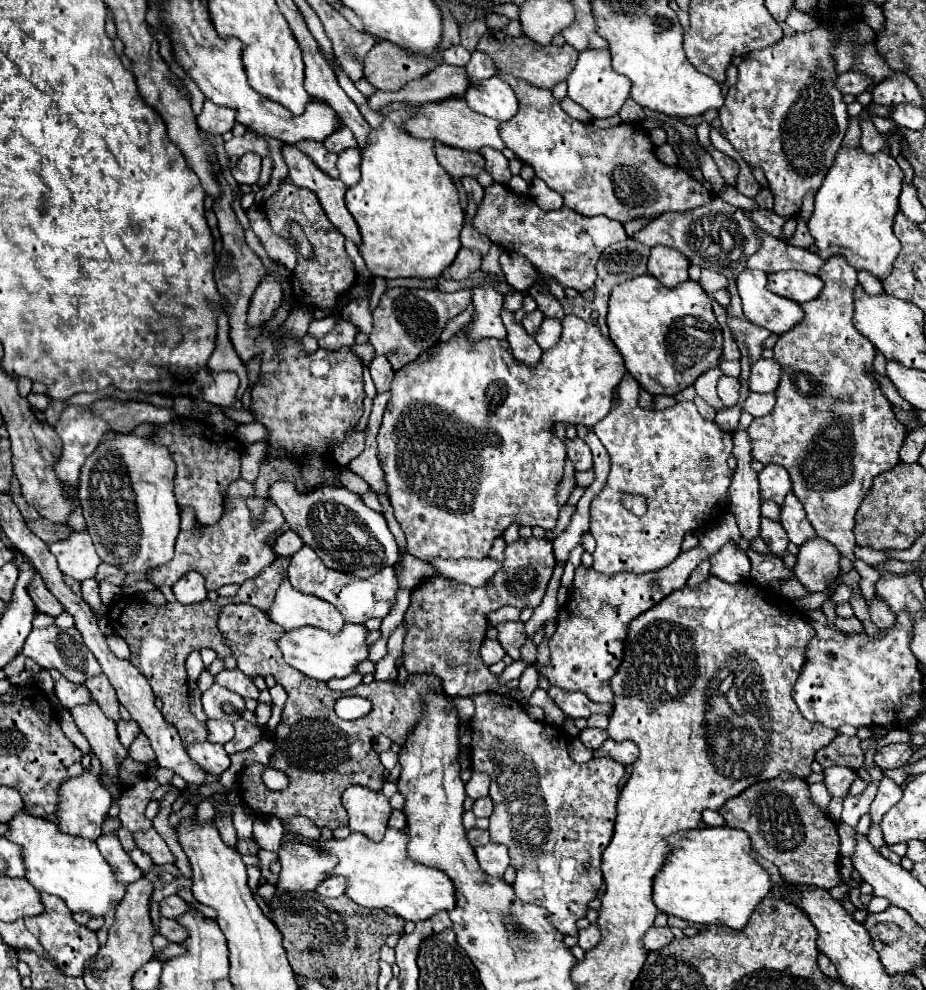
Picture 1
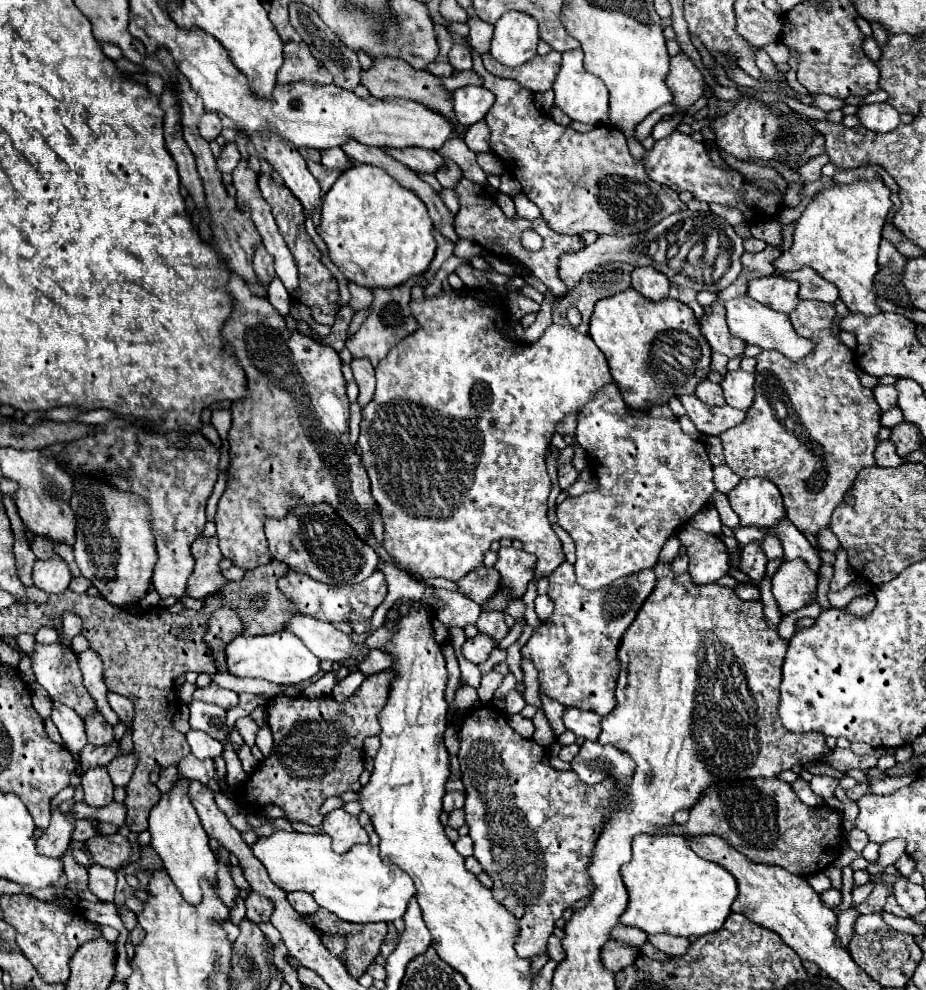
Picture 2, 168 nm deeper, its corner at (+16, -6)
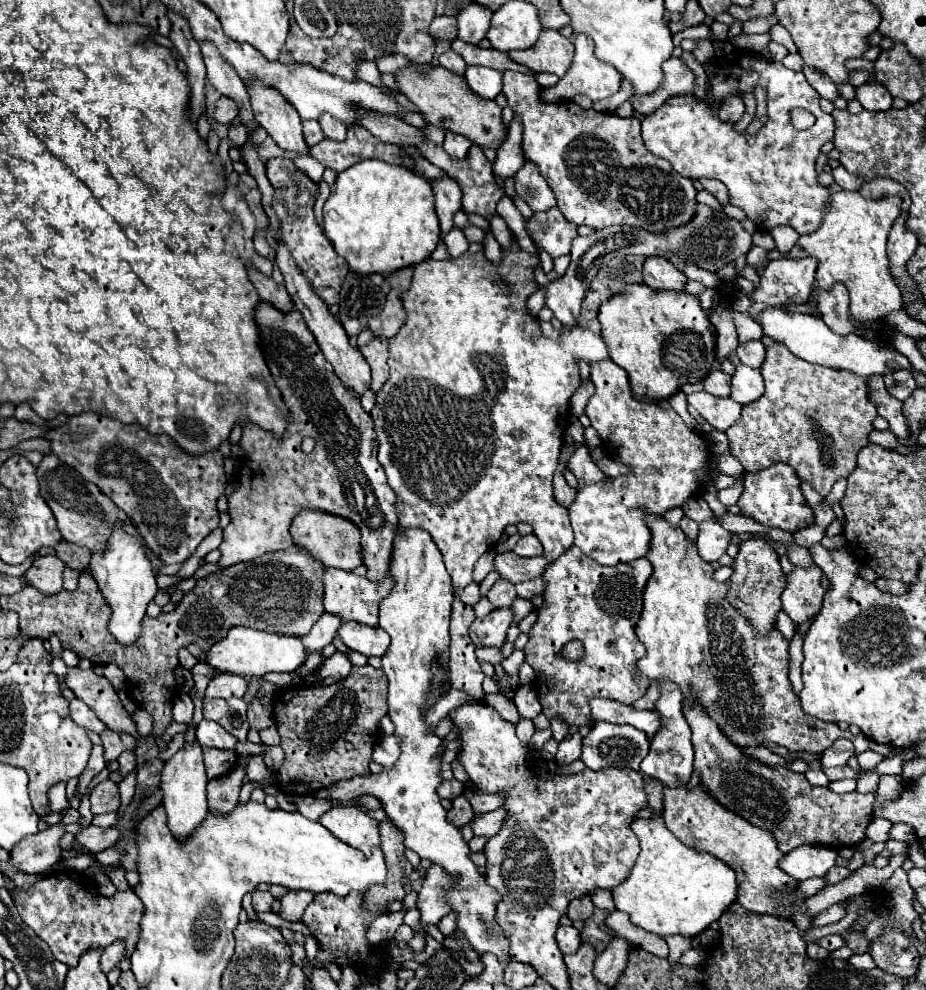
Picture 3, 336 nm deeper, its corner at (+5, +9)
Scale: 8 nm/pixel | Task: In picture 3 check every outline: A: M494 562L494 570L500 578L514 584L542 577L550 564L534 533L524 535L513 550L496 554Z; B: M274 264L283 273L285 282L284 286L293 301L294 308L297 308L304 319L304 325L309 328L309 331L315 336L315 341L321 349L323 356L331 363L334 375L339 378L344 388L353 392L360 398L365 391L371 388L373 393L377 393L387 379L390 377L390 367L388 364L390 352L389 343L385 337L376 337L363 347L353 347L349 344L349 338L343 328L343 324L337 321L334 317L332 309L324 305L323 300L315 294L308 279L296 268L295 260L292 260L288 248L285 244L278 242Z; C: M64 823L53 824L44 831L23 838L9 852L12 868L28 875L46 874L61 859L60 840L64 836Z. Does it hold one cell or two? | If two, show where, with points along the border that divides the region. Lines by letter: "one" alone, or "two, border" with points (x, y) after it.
A: two, border (511, 550), (516, 554), (525, 556), (543, 555)
B: two, border (359, 348), (358, 350), (369, 366), (371, 375), (370, 387)
C: one

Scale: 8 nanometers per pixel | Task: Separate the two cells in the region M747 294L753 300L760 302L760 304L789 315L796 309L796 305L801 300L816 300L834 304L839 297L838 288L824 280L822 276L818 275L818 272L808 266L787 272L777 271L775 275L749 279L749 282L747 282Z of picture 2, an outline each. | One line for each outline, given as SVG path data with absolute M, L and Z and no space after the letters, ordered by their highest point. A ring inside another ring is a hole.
M808 266L787 272L777 271L775 275L782 276L782 278L788 281L797 282L801 300L816 300L834 304L839 297L838 288L824 280L822 276L818 275L818 272Z
M778 275L749 279L747 294L760 304L789 315L801 302L797 282L785 280Z

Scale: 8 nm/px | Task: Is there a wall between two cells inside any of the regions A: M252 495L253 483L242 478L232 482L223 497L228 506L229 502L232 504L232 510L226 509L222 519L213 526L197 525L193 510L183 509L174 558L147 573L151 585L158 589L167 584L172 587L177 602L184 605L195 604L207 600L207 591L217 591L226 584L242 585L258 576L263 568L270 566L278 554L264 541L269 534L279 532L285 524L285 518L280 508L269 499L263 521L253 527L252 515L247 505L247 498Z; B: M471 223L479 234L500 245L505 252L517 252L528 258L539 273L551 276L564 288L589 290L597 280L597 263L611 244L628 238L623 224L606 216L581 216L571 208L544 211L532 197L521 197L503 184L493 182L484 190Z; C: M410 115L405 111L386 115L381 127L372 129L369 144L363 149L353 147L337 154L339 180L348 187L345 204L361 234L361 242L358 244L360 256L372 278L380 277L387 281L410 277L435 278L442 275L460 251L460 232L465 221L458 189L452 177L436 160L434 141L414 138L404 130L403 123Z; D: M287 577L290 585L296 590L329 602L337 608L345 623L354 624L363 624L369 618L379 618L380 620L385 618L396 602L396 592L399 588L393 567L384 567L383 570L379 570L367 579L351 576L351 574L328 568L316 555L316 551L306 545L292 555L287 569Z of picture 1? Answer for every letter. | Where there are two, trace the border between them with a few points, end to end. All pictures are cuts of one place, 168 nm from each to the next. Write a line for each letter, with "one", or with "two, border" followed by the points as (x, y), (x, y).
A: two, border (171, 586), (184, 573), (189, 570), (195, 570), (203, 577), (203, 585), (206, 591)
B: one
C: two, border (361, 149), (360, 177), (355, 184), (348, 187)
D: one

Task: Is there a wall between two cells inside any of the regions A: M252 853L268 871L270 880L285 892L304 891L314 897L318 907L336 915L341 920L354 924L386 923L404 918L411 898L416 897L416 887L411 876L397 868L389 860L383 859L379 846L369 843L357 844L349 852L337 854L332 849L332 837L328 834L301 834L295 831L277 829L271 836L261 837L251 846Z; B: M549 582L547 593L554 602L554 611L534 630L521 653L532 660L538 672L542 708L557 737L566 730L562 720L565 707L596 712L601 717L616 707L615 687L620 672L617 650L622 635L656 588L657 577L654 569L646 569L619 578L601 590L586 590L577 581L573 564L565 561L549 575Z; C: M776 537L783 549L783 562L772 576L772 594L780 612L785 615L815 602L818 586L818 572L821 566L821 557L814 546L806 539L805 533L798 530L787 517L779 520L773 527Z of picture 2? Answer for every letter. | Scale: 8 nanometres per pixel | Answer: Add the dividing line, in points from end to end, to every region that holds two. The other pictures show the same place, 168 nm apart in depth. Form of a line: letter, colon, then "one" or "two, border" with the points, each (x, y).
A: one
B: two, border (540, 690), (553, 699), (565, 706)
C: two, border (783, 561), (798, 557), (812, 570), (817, 572)

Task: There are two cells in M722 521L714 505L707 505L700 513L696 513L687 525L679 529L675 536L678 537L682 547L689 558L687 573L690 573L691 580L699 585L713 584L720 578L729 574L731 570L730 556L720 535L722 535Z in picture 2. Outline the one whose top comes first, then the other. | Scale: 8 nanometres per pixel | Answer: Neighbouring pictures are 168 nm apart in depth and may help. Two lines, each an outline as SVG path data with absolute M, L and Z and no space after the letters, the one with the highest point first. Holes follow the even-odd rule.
M707 505L702 508L700 513L696 513L687 525L696 528L697 530L702 530L706 534L712 534L713 536L722 535L722 521L720 520L720 515L718 514L716 507L714 505Z
M684 525L675 536L689 558L687 573L699 585L713 584L729 574L730 556L720 537Z

